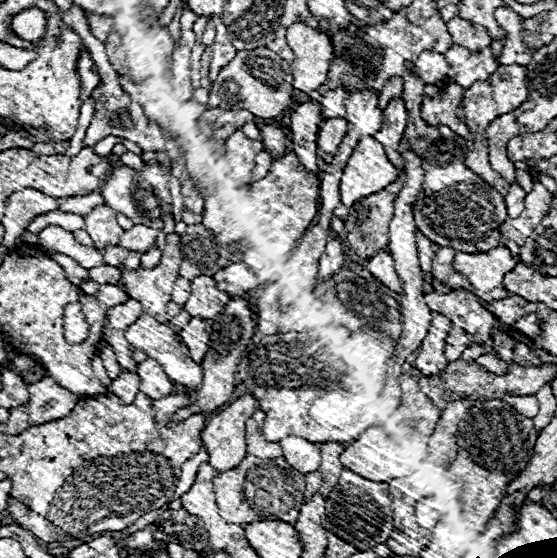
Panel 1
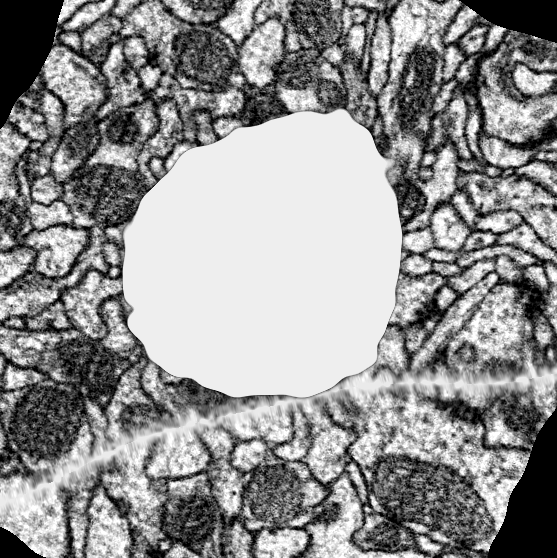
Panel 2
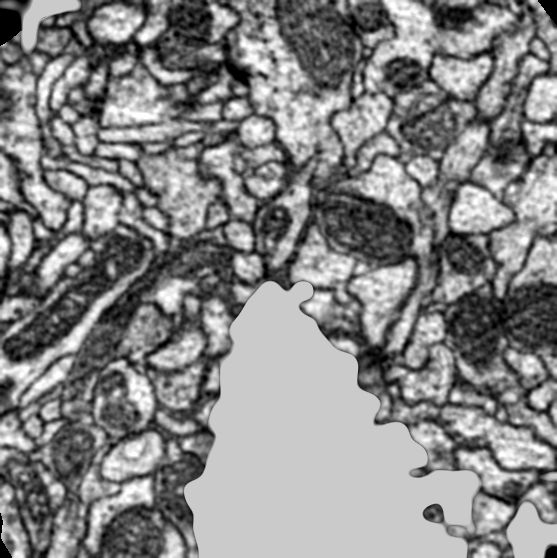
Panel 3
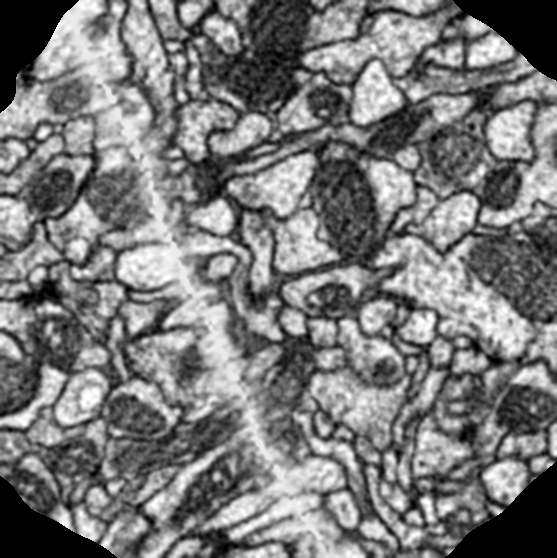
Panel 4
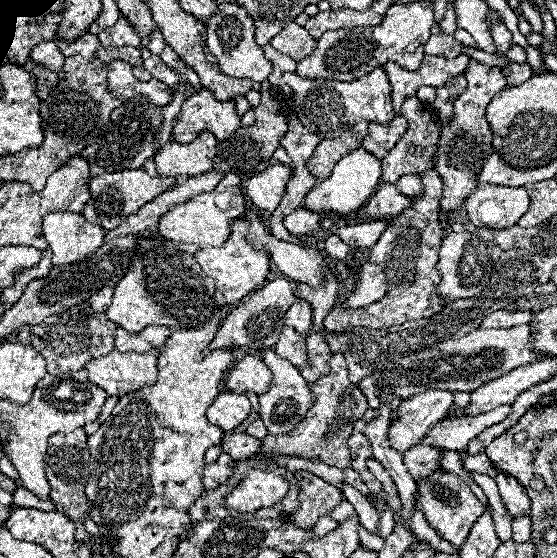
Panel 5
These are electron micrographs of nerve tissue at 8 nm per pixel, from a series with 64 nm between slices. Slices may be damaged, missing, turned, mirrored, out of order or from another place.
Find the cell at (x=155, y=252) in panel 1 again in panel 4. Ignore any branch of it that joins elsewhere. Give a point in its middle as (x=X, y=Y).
(x=321, y=428)

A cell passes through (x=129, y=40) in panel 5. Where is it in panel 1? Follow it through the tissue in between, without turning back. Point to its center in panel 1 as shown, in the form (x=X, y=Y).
(x=547, y=403)

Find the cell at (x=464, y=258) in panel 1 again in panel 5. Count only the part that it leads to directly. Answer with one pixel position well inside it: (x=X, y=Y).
(x=231, y=34)

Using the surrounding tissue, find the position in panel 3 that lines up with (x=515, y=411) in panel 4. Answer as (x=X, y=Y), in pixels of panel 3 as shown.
(x=183, y=31)

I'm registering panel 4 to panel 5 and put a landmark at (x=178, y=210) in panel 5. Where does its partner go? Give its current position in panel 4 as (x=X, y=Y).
(x=288, y=164)

